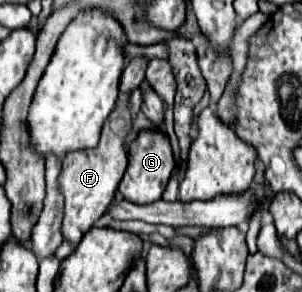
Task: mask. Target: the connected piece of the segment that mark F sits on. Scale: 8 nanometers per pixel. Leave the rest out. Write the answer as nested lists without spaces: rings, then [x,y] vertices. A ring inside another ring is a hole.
[[[126,99],[116,105],[112,115],[106,119],[102,127],[102,137],[98,147],[94,149],[82,149],[72,151],[62,159],[62,173],[58,177],[60,183],[60,195],[64,197],[64,215],[62,215],[62,237],[72,247],[76,247],[82,239],[82,235],[104,215],[108,203],[112,203],[112,197],[118,189],[118,183],[126,171],[128,159],[124,151],[124,137],[128,135],[132,127],[132,115],[126,109]],[[124,115],[124,121],[120,119]],[[122,123],[122,125],[118,125]]]

